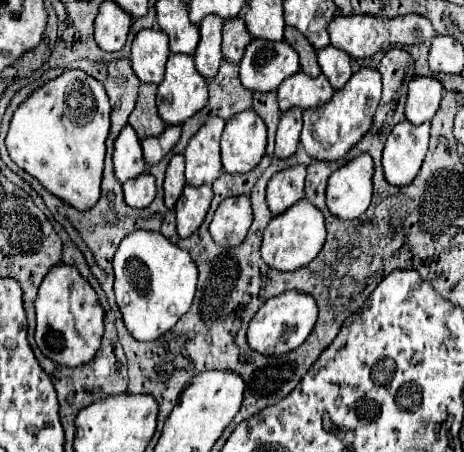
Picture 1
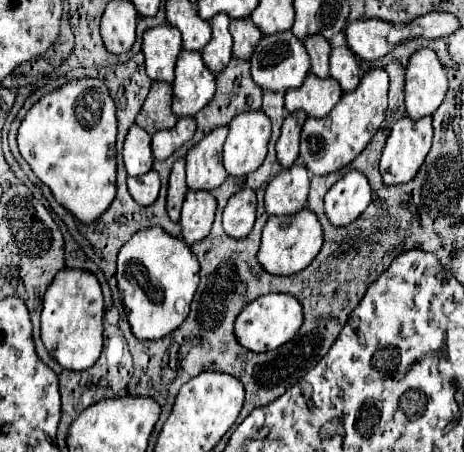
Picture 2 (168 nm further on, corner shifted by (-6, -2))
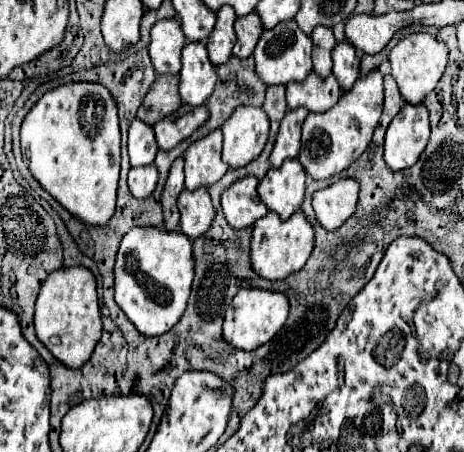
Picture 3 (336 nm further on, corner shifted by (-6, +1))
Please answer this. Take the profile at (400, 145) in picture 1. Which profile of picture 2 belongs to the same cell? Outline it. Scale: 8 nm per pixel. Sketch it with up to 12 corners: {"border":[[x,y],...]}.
{"border":[[432,116],[394,122],[380,174],[410,182],[432,144]]}

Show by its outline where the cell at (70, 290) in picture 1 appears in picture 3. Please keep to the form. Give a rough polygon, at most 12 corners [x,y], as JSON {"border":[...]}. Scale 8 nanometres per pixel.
{"border":[[90,269],[42,283],[36,337],[80,369],[102,333]]}

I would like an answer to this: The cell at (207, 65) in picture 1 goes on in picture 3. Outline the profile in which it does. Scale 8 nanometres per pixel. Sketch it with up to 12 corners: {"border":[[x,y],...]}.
{"border":[[230,5],[218,11],[208,39],[212,65],[230,59],[236,41],[236,13]]}

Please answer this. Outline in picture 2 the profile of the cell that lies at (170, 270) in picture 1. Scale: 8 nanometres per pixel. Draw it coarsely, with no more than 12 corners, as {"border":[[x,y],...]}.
{"border":[[160,226],[120,248],[132,334],[160,340],[186,320],[198,258]]}

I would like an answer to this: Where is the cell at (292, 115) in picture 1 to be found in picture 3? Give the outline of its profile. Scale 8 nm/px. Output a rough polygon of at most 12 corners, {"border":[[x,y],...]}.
{"border":[[298,107],[282,119],[272,167],[298,157],[300,129],[308,109]]}

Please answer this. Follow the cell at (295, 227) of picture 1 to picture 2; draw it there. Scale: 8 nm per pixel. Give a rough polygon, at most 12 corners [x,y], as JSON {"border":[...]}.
{"border":[[304,208],[270,216],[260,266],[278,276],[304,270],[322,248],[322,226]]}

